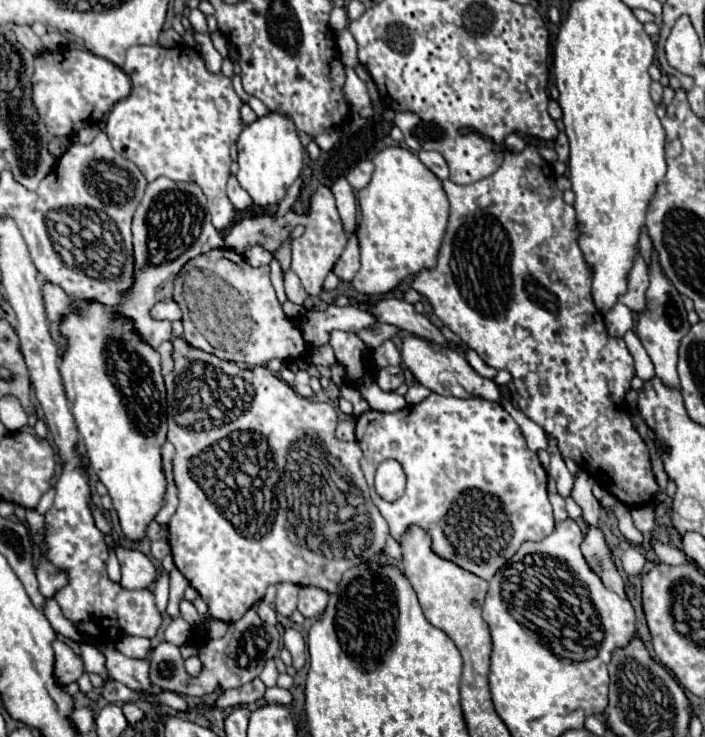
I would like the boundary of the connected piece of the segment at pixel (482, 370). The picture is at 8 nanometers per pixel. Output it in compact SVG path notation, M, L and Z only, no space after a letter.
M465 351L465 357L467 357L467 361L471 363L471 367L481 375L481 377L489 377L489 379L493 379L495 375L497 375L497 369L493 369L493 367L489 367L475 351Z

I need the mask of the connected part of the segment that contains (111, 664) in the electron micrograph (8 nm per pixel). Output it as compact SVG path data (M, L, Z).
M97 645L97 649L105 655L105 667L109 679L115 679L131 689L149 693L149 663L141 659L129 659L119 649L111 649L105 645Z

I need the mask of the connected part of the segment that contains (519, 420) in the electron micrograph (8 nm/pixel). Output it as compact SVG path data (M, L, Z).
M504 397L501 399L501 405L506 411L509 411L509 415L511 415L511 417L515 419L515 423L521 427L521 431L523 431L523 435L525 435L525 439L527 439L527 447L529 447L531 451L547 449L545 431L543 431L537 423L533 423L529 417L525 417L519 409L515 409L511 402Z

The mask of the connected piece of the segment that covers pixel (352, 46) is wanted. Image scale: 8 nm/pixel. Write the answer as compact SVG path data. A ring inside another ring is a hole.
M343 29L337 35L337 47L339 47L339 57L347 67L355 67L357 65L357 43L353 39L353 35L349 33L349 29Z

